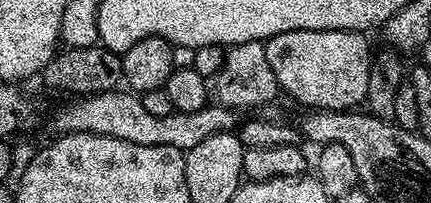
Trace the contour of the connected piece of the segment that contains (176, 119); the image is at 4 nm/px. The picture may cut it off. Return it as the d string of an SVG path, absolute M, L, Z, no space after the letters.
M123 87L110 89L104 93L83 95L68 101L71 102L64 109L57 110L55 118L51 121L56 134L92 133L113 139L125 139L125 143L141 143L145 147L172 145L186 151L197 147L197 143L209 139L209 135L232 132L241 121L240 114L236 110L218 103L208 103L201 111L184 113L173 111L169 115L153 115L150 111L145 111L142 96Z

